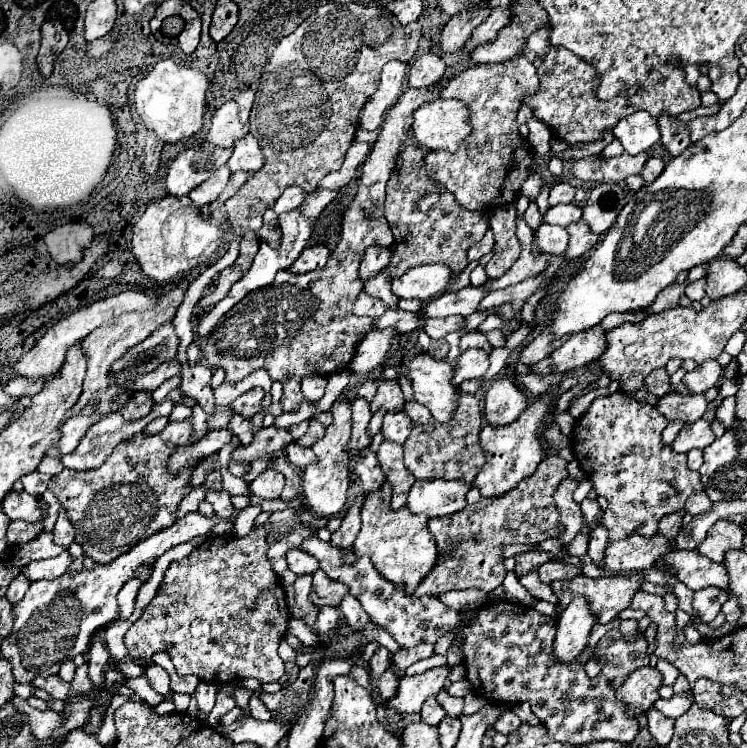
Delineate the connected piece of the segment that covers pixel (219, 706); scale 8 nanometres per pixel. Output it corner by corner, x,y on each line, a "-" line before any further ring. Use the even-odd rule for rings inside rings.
218,692
218,696
216,696
216,706
214,706
214,710
210,712
208,724
210,724
212,728
216,728
216,726
220,724
220,718
222,718
226,712
230,712
234,706
236,706
234,696
230,696
230,694
226,694
226,692

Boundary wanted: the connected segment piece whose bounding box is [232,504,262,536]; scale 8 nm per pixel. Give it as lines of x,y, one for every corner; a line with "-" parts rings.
252,504
252,506
248,506
248,508
244,508
238,516
236,516
236,522
234,522
234,530
232,530
232,534
234,536
246,536
250,530
252,530
252,526
254,526
254,520
256,520
256,516
262,512
262,506
260,504

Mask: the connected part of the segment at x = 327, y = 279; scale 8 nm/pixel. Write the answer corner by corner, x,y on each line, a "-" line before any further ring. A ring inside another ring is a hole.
444,76
444,80
432,88
406,88
386,114
382,132
362,166
358,194
342,218
342,238
336,250
330,254
328,264
320,270
300,276
280,270
270,286
250,292
228,314
224,314
222,322
218,322
218,326
206,338
202,344
204,358
210,366
224,368
228,382
238,382
250,372
266,368
272,380
280,380
284,384
280,402
284,410
290,412
296,410
298,402
302,400
300,382
304,376
326,376
348,366
360,336
364,336
372,326
372,318
358,318
352,314
352,306
362,290
362,282
358,280
360,260
366,248
390,246
394,242
384,218
388,178
394,172
396,156
412,130
414,108
424,102
438,100
446,82
448,76

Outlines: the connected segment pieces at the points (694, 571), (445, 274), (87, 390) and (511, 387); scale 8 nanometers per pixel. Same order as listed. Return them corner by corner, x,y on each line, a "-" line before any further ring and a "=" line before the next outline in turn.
696,550
668,552
666,564
670,564
676,570
676,578
692,590
716,586
728,592
728,572
724,572
724,566
698,554
=
426,264
410,268
402,278
392,280
392,292
400,298
418,298
422,302
446,290
452,272
444,264
=
174,288
172,292
164,294
158,302
156,308
148,310
148,312
126,312
118,318
116,324
104,326
94,330
84,342
82,342
82,352
88,356
88,370
86,370
86,378
84,378
84,390
82,390
82,400
68,412
68,416
74,414
76,408
82,406
84,398
90,398
94,392
104,392
104,388
108,388
108,368
110,364
122,356
122,352
126,352
128,348
136,346
138,342
142,342
144,338
148,338
158,326
162,326
166,320
172,320
172,316
176,314
178,306
182,304
184,298
184,290
182,288
=
500,378
492,382
492,386
486,392
486,422
490,426
506,426
514,422
526,406
528,400
524,392
510,378

